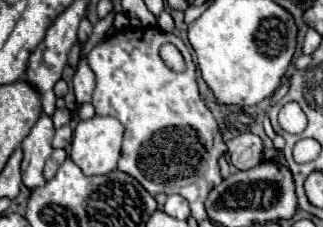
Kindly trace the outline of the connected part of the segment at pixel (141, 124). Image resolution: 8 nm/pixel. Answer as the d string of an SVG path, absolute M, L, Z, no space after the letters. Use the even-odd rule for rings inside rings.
M155 25L155 27L139 27L139 29L137 29L137 27L125 27L125 29L117 31L115 35L111 35L109 39L101 41L99 45L95 45L95 47L91 49L91 53L89 53L89 65L91 65L93 73L97 75L97 87L95 87L95 93L93 93L95 113L97 113L97 115L111 115L111 117L117 117L117 119L123 123L123 127L125 127L123 153L121 153L121 159L119 159L119 169L121 169L123 173L129 173L131 177L135 177L151 195L157 195L157 193L165 193L165 195L179 193L181 187L187 187L187 185L191 185L191 183L195 185L199 179L203 179L205 175L209 175L209 169L213 169L213 167L215 167L215 175L213 175L215 181L213 181L211 185L215 185L215 183L221 181L221 175L219 175L219 157L221 157L223 151L225 151L225 143L223 143L223 139L221 139L221 129L219 129L219 125L217 125L213 113L205 107L205 103L203 103L201 97L199 97L199 89L197 81L195 81L195 69L197 69L197 67L195 67L195 63L193 63L193 57L191 57L191 53L189 53L189 49L185 47L185 43L183 43L175 33L165 33L165 31L161 31L157 25ZM163 43L173 43L173 45L179 47L179 51L183 53L183 57L185 57L185 61L187 61L187 71L185 71L185 73L175 73L175 71L167 69L167 65L163 65L163 59L159 57L159 47L161 47Z

